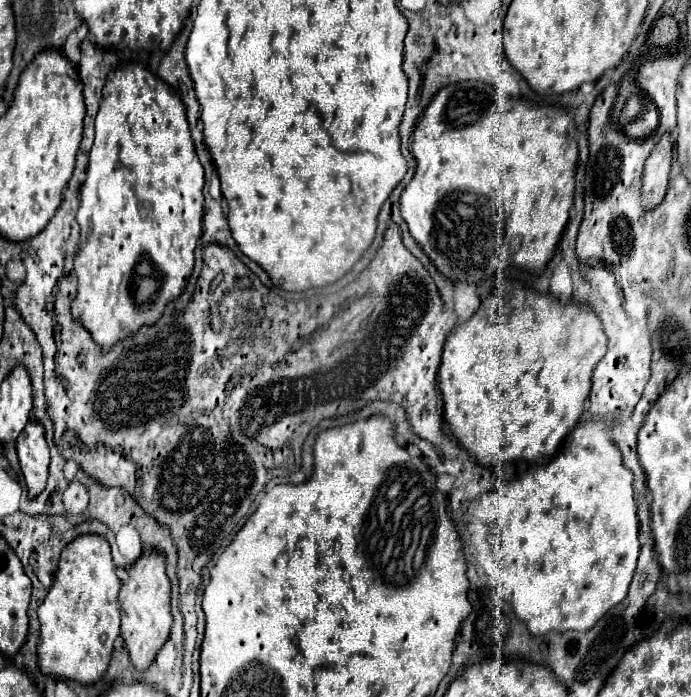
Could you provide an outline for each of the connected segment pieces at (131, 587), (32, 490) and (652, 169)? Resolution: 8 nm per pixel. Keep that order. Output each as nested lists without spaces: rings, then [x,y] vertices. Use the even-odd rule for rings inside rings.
[[[150,551],[150,555],[142,555],[132,569],[128,571],[128,581],[122,583],[120,589],[120,611],[122,611],[122,639],[124,645],[128,649],[130,661],[138,671],[146,671],[150,667],[150,663],[156,659],[158,651],[162,649],[162,645],[166,643],[168,635],[170,635],[170,625],[172,625],[172,613],[170,613],[170,581],[166,577],[166,569],[164,569],[164,555]]]
[[[30,421],[16,441],[16,451],[28,489],[28,499],[34,499],[44,491],[48,479],[50,451],[44,439],[44,427],[36,421]]]
[[[662,135],[662,139],[652,149],[646,159],[646,167],[642,173],[642,205],[644,209],[654,209],[666,195],[668,173],[672,165],[672,149],[670,135]]]

